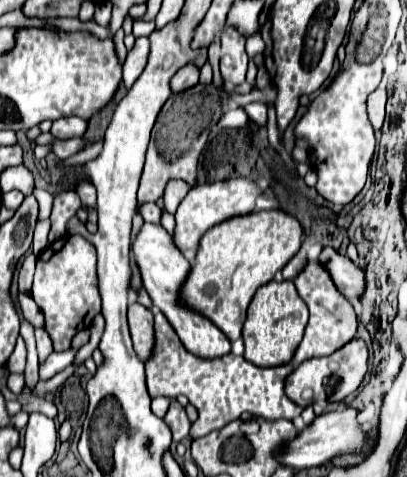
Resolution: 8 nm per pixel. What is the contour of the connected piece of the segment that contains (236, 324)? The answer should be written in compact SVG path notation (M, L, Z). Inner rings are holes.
M279 209L249 213L223 221L223 225L215 225L215 229L209 229L203 235L203 241L199 241L191 273L181 285L179 301L191 311L203 313L203 317L213 321L213 325L217 325L231 341L239 339L255 291L287 265L299 251L301 239L303 229L297 219Z

